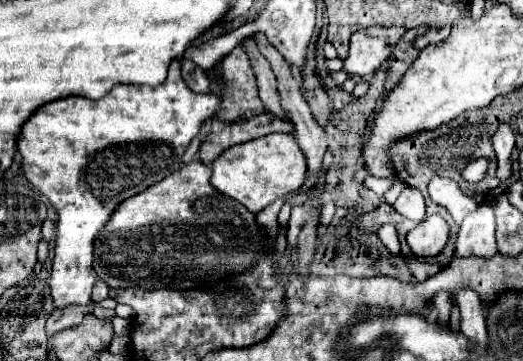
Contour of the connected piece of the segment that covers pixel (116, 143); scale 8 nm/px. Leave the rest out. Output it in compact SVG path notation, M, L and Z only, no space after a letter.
M173 61L171 67L169 67L169 75L165 79L163 85L155 87L155 89L147 89L147 87L135 87L135 85L117 85L115 89L111 89L111 93L107 93L107 97L99 99L99 101L93 101L93 99L87 99L87 97L67 97L63 101L53 101L53 103L47 103L43 107L39 107L33 117L23 125L21 129L21 135L19 135L19 141L17 141L17 151L21 153L21 167L23 167L23 173L25 177L51 201L51 205L55 207L57 211L57 241L55 241L55 257L53 257L53 271L51 271L51 297L53 297L53 305L55 309L65 309L65 307L87 307L91 305L91 291L93 291L93 285L95 285L95 279L97 279L97 273L93 271L93 241L97 237L97 233L105 227L105 223L109 221L115 205L119 205L119 201L125 201L127 197L133 197L141 191L145 191L147 187L151 187L153 183L165 179L167 175L179 171L183 167L183 155L189 147L189 143L199 135L203 123L207 119L213 119L217 113L219 113L219 107L221 107L221 99L215 97L215 95L197 95L193 93L185 81L181 79L179 75L179 61Z

